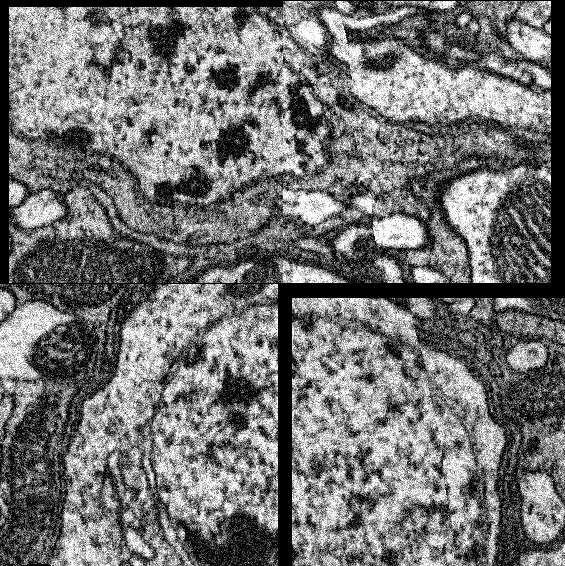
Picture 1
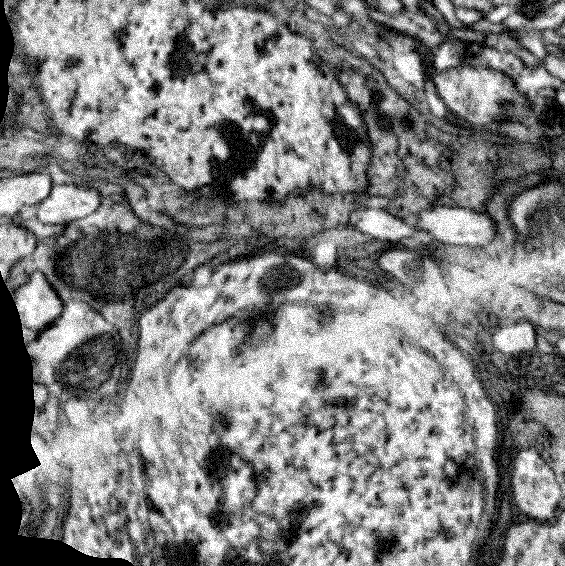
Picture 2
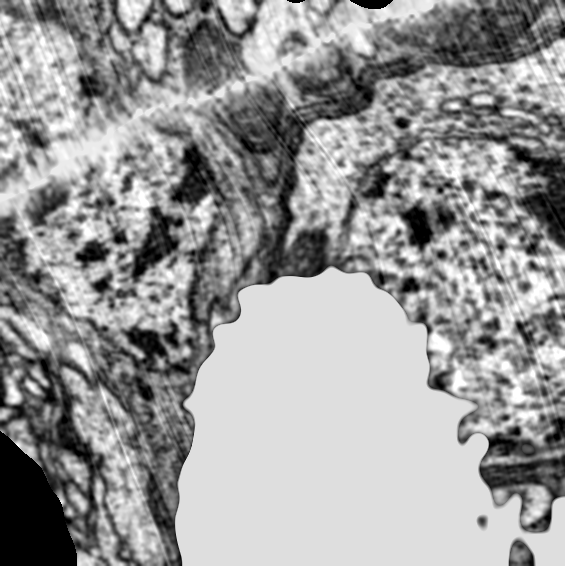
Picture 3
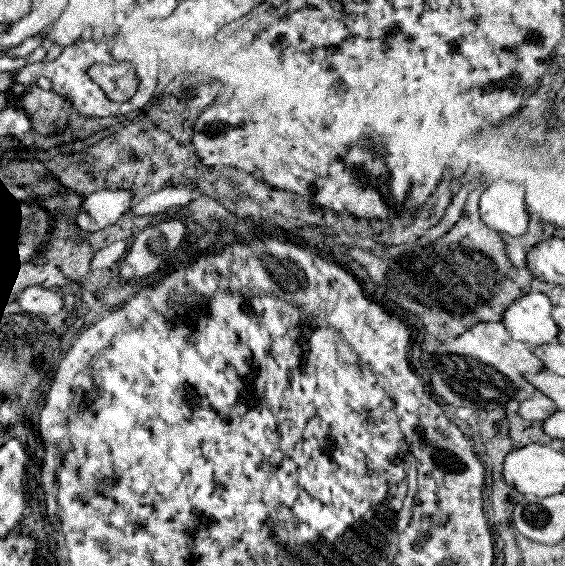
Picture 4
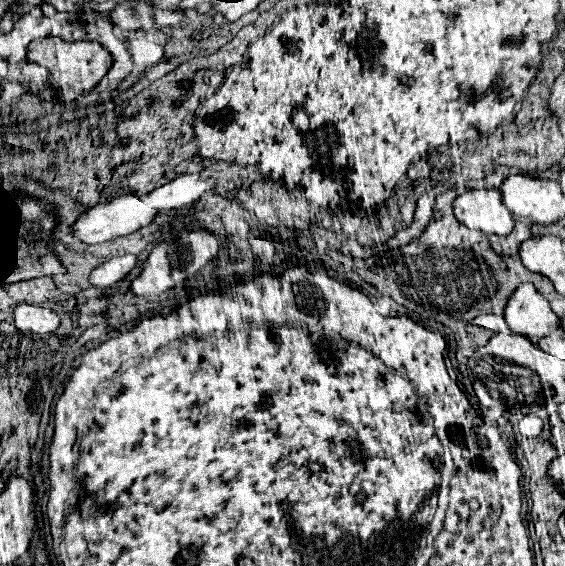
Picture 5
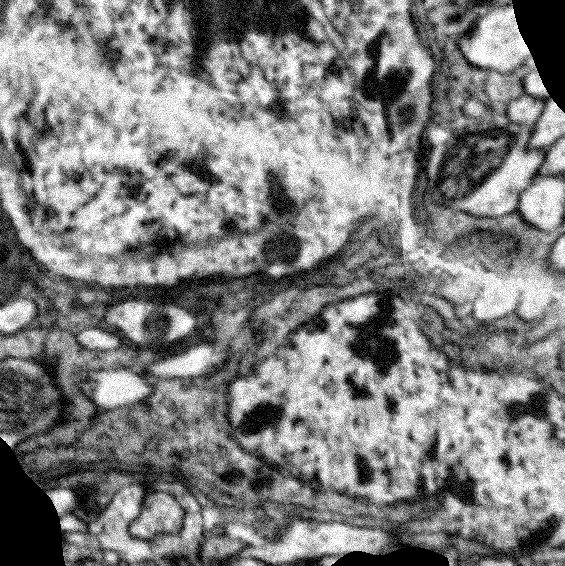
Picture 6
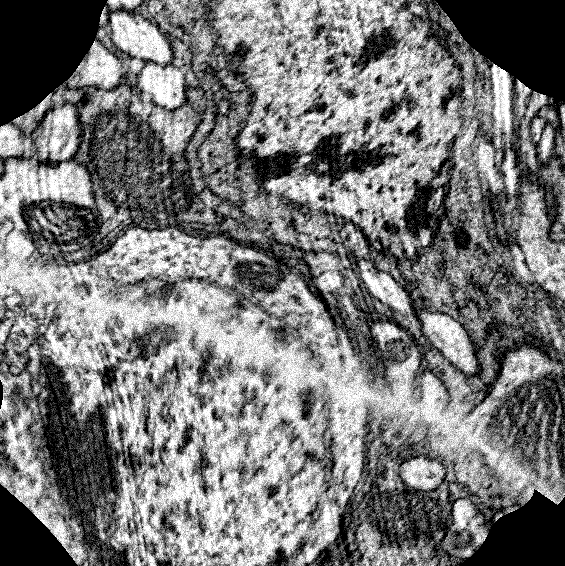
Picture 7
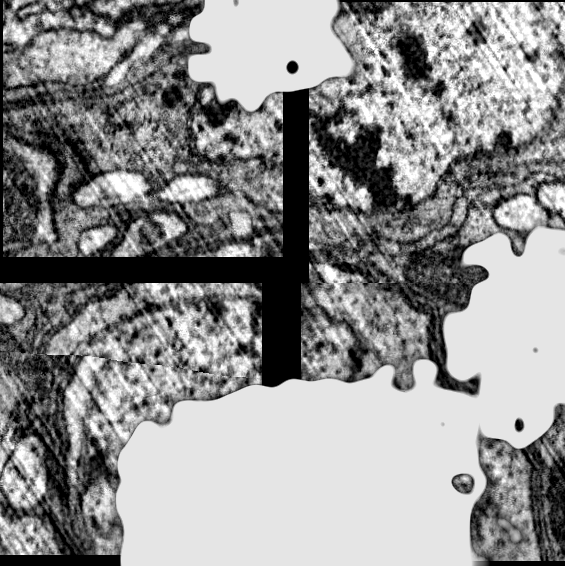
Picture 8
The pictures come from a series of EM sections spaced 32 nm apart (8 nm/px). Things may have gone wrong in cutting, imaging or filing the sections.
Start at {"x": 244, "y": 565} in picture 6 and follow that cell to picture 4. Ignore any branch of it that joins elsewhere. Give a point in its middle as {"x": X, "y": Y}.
{"x": 159, "y": 7}

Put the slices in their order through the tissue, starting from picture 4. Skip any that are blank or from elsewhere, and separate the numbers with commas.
4, 6, 5, 2, 8, 7, 3, 1

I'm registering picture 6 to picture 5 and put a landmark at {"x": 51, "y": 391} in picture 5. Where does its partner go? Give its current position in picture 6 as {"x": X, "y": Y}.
{"x": 16, "y": 250}

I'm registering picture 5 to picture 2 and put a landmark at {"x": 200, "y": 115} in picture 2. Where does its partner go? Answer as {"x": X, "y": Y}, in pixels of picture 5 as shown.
{"x": 356, "y": 115}

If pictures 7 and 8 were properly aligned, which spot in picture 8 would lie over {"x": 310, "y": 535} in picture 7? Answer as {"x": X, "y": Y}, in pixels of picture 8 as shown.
{"x": 88, "y": 410}

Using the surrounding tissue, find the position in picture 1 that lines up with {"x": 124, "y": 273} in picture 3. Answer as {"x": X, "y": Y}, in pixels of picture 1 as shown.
{"x": 255, "y": 104}

